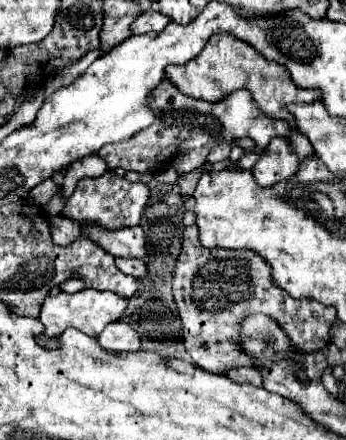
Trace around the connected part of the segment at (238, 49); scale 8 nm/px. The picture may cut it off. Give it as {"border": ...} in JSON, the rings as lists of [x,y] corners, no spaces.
{"border":[[[218,32],[218,34],[210,36],[204,50],[186,64],[169,65],[166,68],[166,78],[172,84],[176,84],[176,88],[182,90],[186,96],[192,96],[198,100],[208,100],[208,102],[222,100],[222,96],[234,92],[238,88],[246,88],[246,90],[250,90],[252,100],[262,110],[262,114],[288,120],[290,126],[294,126],[294,118],[284,110],[286,104],[320,100],[318,90],[298,88],[292,82],[286,66],[262,58],[250,44],[230,36],[228,32]]]}

